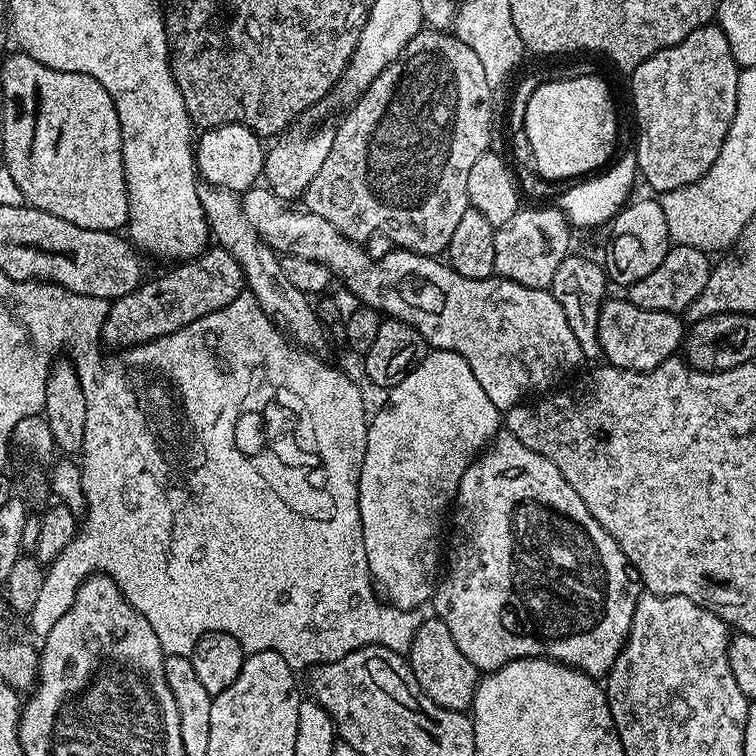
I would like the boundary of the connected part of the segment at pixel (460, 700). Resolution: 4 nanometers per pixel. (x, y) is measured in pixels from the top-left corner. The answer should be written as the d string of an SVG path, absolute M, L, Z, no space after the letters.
M435 618L425 619L412 639L406 659L426 698L451 712L471 709L472 699L476 696L478 669L470 663L466 654L462 654L462 650L458 650L454 638L450 638L450 630L446 630L446 622Z

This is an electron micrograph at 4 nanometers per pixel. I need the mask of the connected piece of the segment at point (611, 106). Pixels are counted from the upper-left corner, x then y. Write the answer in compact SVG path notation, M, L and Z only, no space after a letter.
M596 76L545 79L526 102L523 132L529 140L535 171L548 181L568 182L603 169L616 148L616 104L607 82Z

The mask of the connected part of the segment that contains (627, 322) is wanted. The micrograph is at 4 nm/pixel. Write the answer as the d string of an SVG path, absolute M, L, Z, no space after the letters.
M626 298L620 300L605 299L598 314L598 342L605 360L611 367L625 368L635 372L649 372L662 362L673 359L681 351L682 341L686 331L685 325L680 325L681 317L674 312L655 312L634 306Z

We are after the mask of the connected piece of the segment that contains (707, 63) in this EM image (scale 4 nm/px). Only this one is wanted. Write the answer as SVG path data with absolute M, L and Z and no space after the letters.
M711 23L694 30L682 38L682 42L666 50L658 50L658 54L646 58L646 62L642 62L630 74L632 104L636 107L636 124L640 127L640 137L634 145L638 172L642 180L644 178L653 188L653 193L678 190L692 184L705 176L710 166L714 166L734 118L741 71L734 62L734 54L730 54L730 42L726 42L726 34L715 23Z

